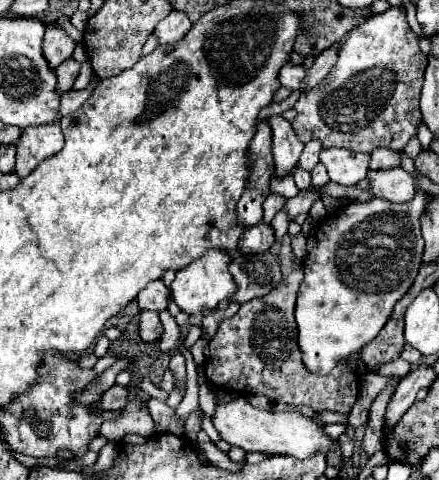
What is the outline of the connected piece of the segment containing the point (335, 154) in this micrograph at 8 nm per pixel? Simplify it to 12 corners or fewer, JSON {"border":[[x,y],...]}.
{"border":[[324,149],[320,161],[330,181],[356,185],[370,155]]}

